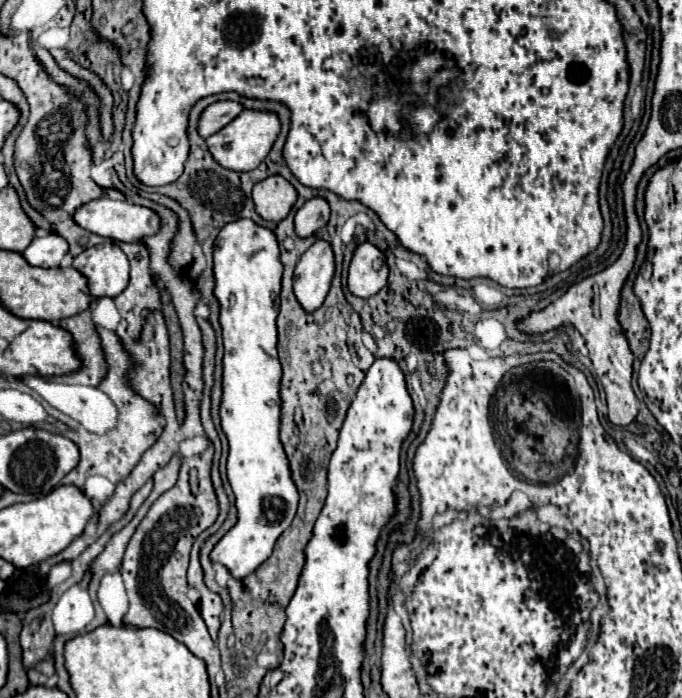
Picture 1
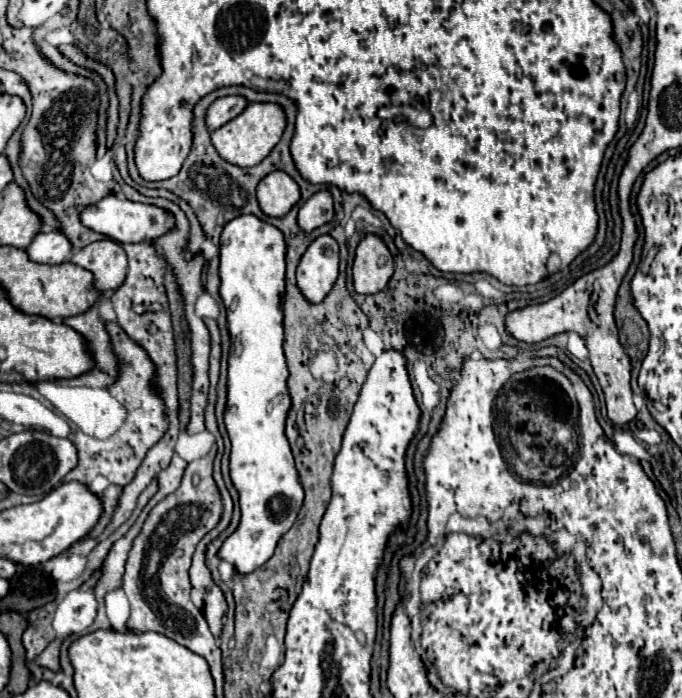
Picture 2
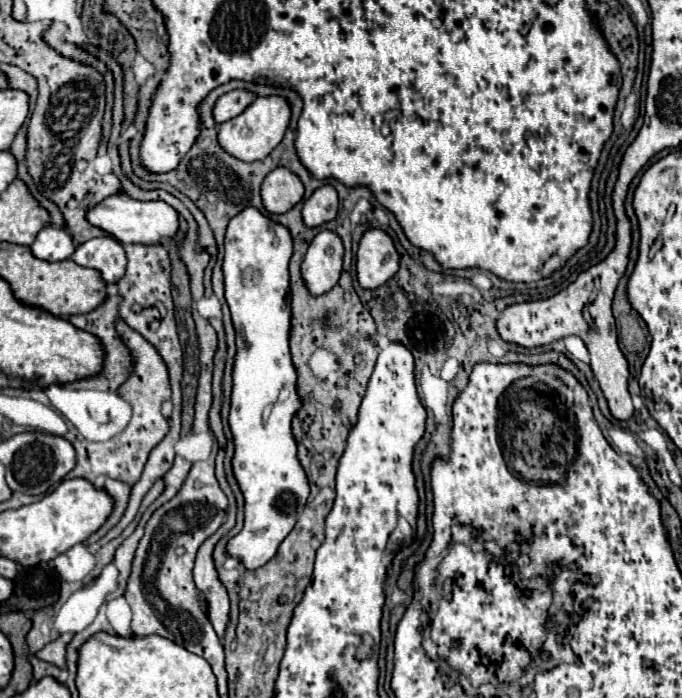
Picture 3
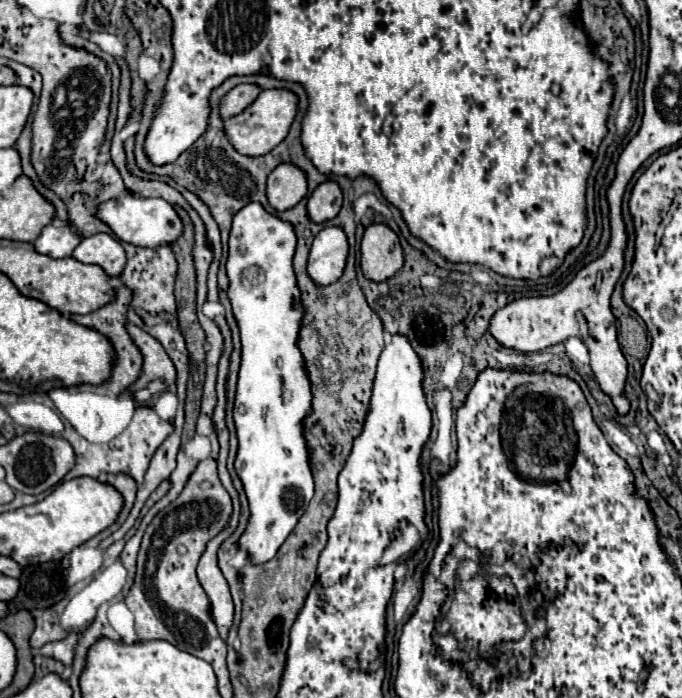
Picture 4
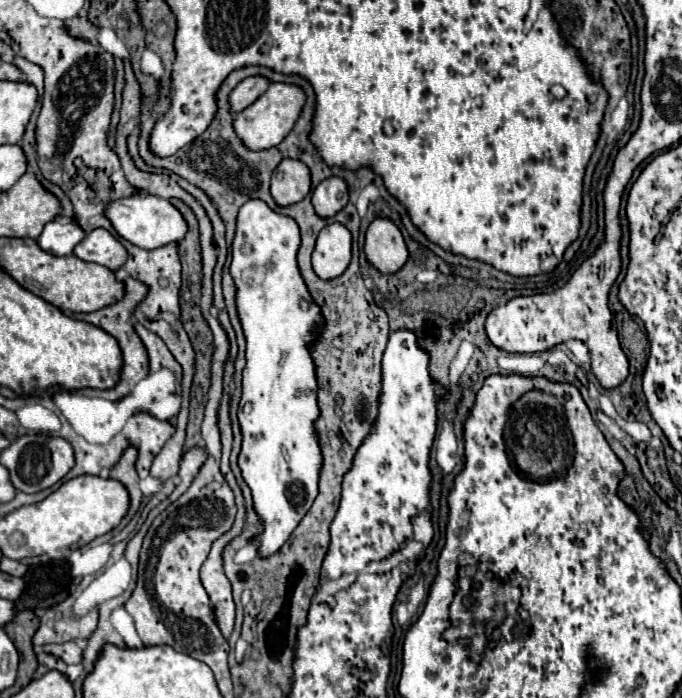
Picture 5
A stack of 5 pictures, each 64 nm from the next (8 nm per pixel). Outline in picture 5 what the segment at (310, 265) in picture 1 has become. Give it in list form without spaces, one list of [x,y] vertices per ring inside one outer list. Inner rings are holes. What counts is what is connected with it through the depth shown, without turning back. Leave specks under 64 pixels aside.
[[[328,224],[326,228],[322,228],[322,232],[318,234],[316,240],[316,248],[312,254],[312,266],[314,272],[324,278],[336,278],[340,276],[348,264],[352,260],[352,234],[350,230],[340,224]]]

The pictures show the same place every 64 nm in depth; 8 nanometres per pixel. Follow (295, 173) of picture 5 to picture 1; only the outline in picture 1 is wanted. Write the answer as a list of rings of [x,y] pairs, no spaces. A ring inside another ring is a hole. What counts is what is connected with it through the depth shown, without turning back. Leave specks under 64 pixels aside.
[[[268,176],[268,180],[262,180],[254,186],[252,198],[256,204],[256,212],[264,220],[278,222],[288,216],[298,198],[298,192],[284,176]]]

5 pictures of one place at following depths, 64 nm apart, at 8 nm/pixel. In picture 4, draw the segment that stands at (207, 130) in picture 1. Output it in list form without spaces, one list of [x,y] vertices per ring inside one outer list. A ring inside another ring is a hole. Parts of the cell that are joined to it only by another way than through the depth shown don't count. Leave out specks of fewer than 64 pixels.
[[[238,84],[224,96],[222,106],[220,106],[220,116],[226,120],[240,114],[244,108],[248,108],[256,100],[260,92],[262,88],[258,84]]]

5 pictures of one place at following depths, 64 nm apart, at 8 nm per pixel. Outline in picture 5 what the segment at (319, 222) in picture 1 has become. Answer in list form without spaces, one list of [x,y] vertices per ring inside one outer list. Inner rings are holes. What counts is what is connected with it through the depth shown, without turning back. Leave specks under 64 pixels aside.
[[[330,176],[316,186],[312,194],[312,204],[318,216],[332,218],[336,212],[340,212],[348,204],[348,198],[350,198],[348,182],[340,176]]]

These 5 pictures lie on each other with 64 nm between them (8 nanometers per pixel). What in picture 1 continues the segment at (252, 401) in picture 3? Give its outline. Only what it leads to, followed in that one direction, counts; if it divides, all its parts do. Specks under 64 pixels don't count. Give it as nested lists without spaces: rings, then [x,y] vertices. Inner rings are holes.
[[[250,218],[244,220],[234,220],[228,222],[214,244],[214,278],[216,278],[216,288],[214,294],[220,302],[220,324],[222,324],[222,334],[224,334],[224,380],[222,380],[222,406],[220,406],[220,420],[222,420],[222,430],[228,436],[230,442],[230,454],[228,454],[228,482],[234,490],[236,496],[236,508],[238,508],[238,522],[236,526],[214,546],[210,558],[212,562],[220,562],[224,564],[230,574],[234,578],[244,578],[248,574],[252,574],[264,560],[268,560],[268,556],[272,554],[272,548],[278,540],[278,536],[290,526],[290,522],[296,516],[296,508],[298,508],[298,500],[300,494],[296,492],[296,484],[292,480],[292,472],[290,472],[290,464],[288,464],[288,456],[284,452],[284,446],[280,444],[280,376],[282,376],[282,364],[278,358],[278,328],[276,328],[276,316],[280,312],[280,284],[282,284],[282,270],[284,266],[280,264],[280,246],[276,244],[276,234],[270,228],[264,228],[256,222],[252,222]]]

